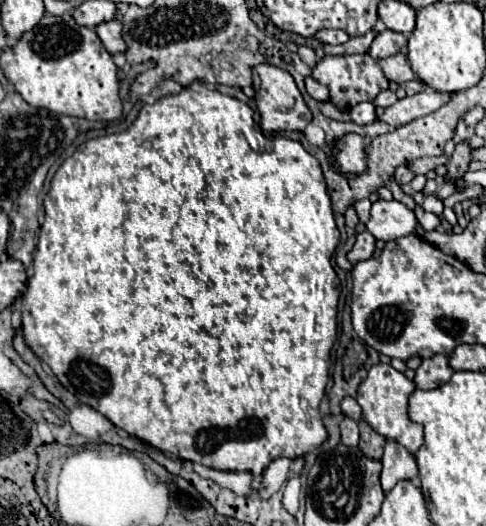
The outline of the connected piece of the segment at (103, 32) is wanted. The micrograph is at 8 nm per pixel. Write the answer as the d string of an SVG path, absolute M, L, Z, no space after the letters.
M117 19L101 23L95 27L97 37L101 39L103 47L113 55L113 53L123 53L125 51L125 43L121 39L121 23Z

